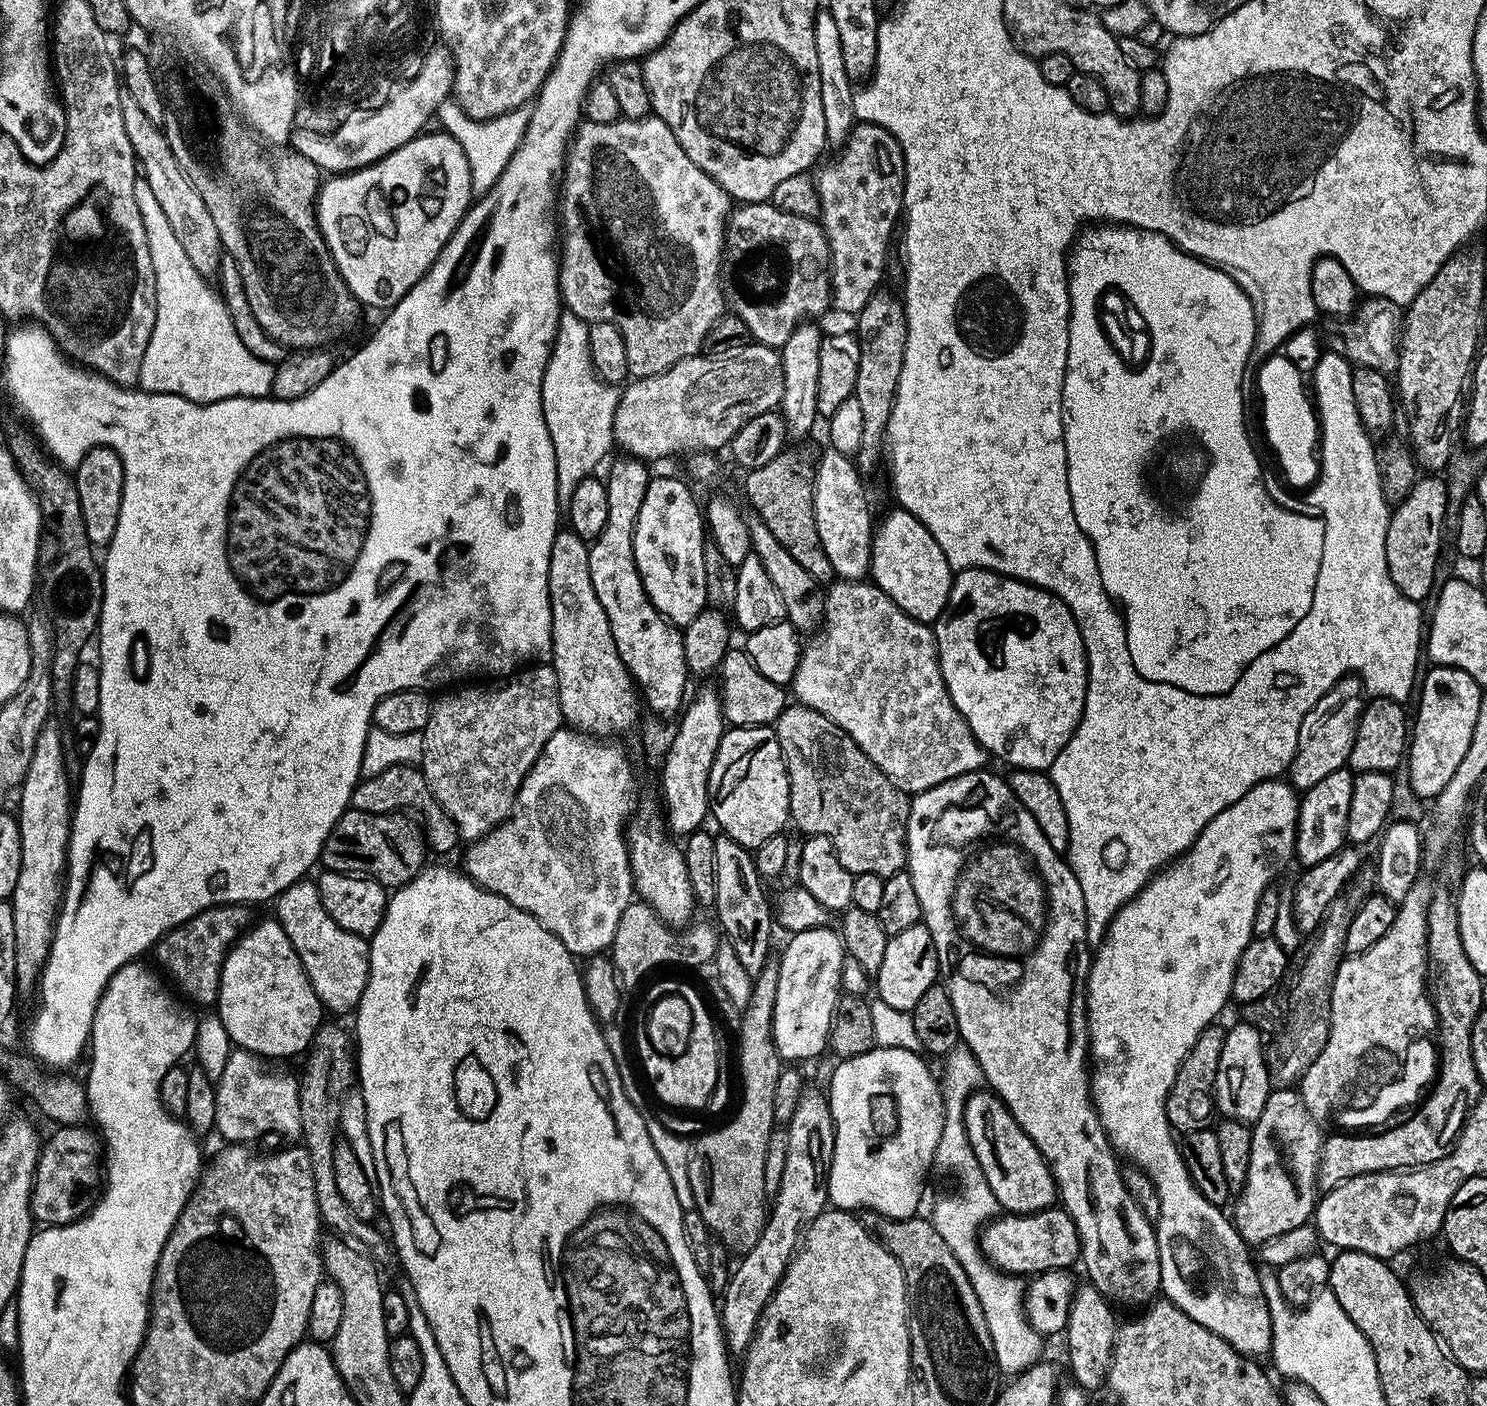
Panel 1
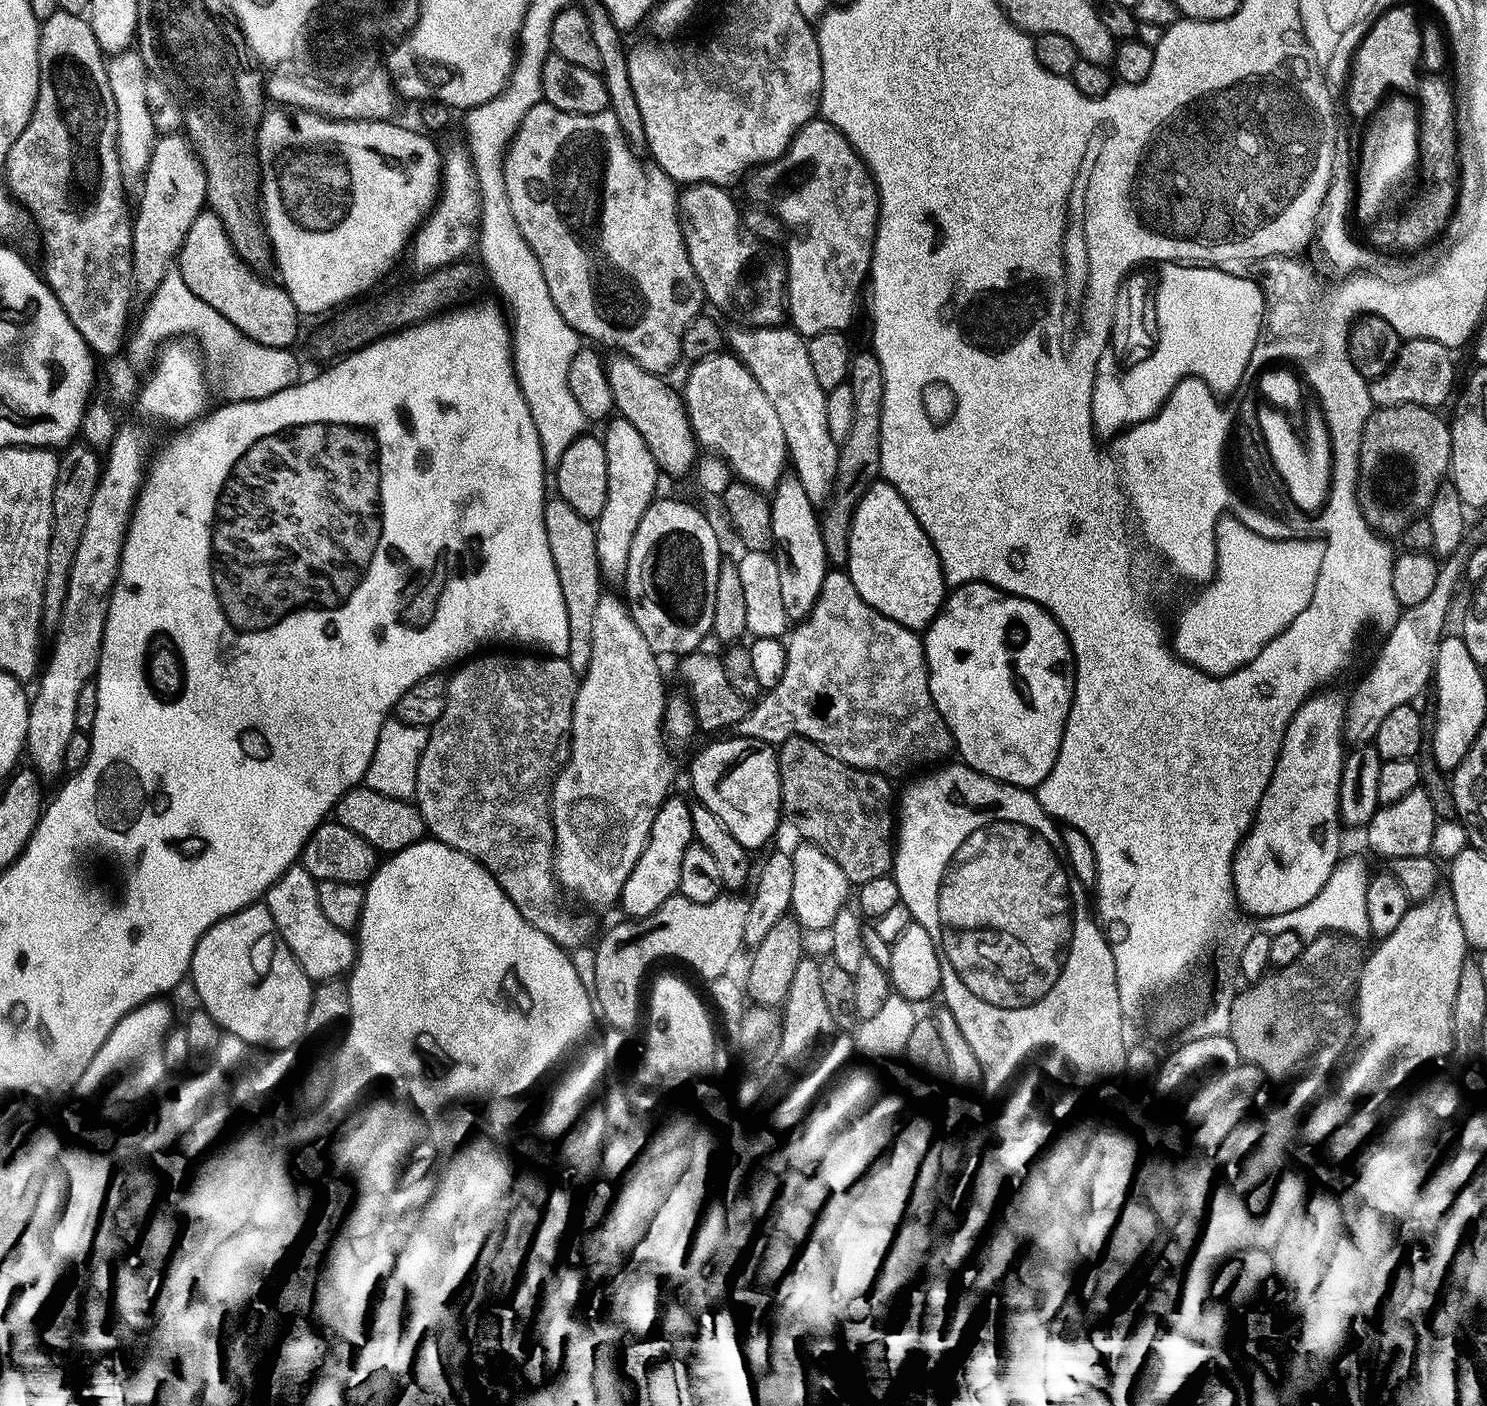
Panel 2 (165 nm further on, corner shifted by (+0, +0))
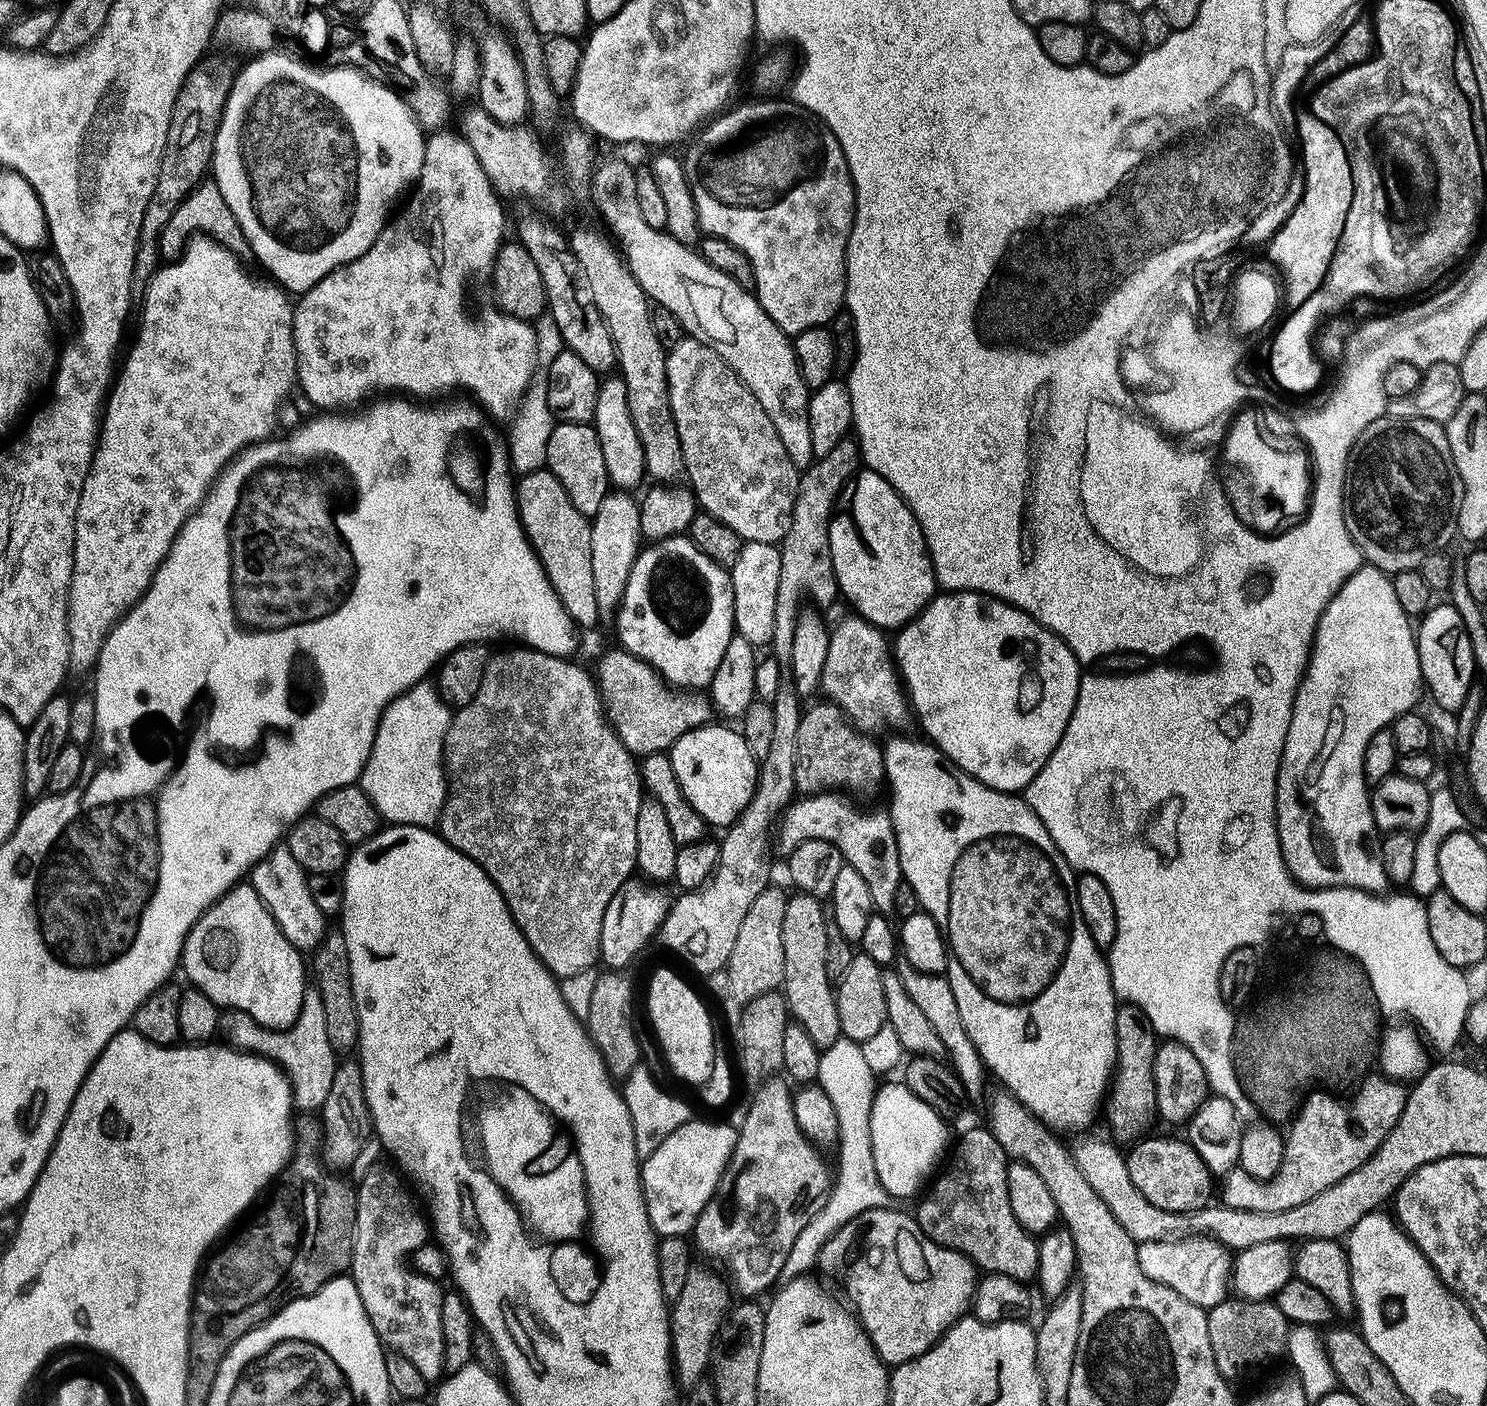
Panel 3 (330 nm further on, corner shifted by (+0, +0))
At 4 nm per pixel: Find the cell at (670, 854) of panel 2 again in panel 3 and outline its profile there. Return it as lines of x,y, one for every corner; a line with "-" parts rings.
630,878
621,886
618,894
610,898
606,918
602,918
600,935
600,960
605,969
627,969
627,964
659,933
670,907
670,896
660,888
663,887
649,886
643,879

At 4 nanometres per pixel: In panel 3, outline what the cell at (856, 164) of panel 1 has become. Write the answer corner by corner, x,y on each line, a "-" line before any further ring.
788,98
785,100
760,99
764,100
752,100
749,104
738,105
737,108
729,107
715,118
709,119
699,129
695,137
697,140
689,146
688,153
683,153
682,163
694,198
701,233
708,235
709,232
710,235
717,236
718,239
725,240
728,244
733,244
752,263
752,276
756,279
756,288
754,287
756,301
762,306
762,310
766,310
766,314
770,314
772,321
788,337
794,338
811,328
831,325
831,320
845,307
844,295
848,289
848,239
856,217
856,191
852,185
852,175
848,169
846,154
836,135
824,125
820,117

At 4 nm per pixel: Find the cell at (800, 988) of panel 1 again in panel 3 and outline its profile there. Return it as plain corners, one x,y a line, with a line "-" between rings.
692,1118
670,1134
652,1155
643,1159
641,1184
644,1204
651,1226
659,1237
686,1236
695,1229
701,1210
713,1196
725,1172
738,1136
735,1125
707,1123

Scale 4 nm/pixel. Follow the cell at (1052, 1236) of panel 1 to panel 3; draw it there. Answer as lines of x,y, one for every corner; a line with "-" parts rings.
896,1206
868,1209
850,1222
846,1222
840,1229
828,1240
819,1255
818,1268
824,1272
833,1272
838,1279
844,1280
844,1288
848,1291
848,1296
852,1299
851,1307
858,1317
859,1323
872,1340
872,1345
876,1347
876,1352
880,1359
889,1366
897,1366
922,1355
927,1351
939,1337
956,1323
961,1317
971,1309
972,1296
976,1292
978,1283
978,1269
972,1261
968,1260
961,1252
956,1252
953,1248
943,1248
941,1244
932,1241
924,1231
921,1230
919,1222
915,1215
899,1212

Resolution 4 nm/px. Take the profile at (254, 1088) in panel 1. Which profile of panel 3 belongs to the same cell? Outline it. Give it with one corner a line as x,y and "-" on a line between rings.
315,986
305,987
302,1010
289,1028
267,1028
262,1022
254,1022
254,1018
242,1010
226,1008
220,1013
218,1036
224,1039
221,1041
225,1045
273,1060
292,1083
292,1103
300,1112
316,1112
323,1108
326,1094
330,1094
330,1085
334,1083
338,1053
330,1046
322,994
318,994

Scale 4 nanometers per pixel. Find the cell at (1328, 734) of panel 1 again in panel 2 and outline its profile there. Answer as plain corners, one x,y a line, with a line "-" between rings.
1453,553
1445,557
1436,573
1434,589
1429,597
1418,602
1418,606
1403,609
1394,626
1387,629
1385,636
1388,637
1385,638
1372,669
1346,702
1344,738
1349,745
1373,743
1378,734
1378,726
1382,726
1386,714
1390,714
1394,706
1412,704
1415,696
1427,684
1429,687
1435,671
1437,646
1446,630
1444,626
1456,588
1460,580
1465,579
1468,559
1469,556
1456,556

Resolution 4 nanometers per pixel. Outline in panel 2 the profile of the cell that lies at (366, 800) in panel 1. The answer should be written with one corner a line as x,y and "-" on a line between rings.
367,786
351,788
336,803
334,816
342,826
353,828
359,836
366,838
366,842
370,842
370,846
380,854
401,852
406,846
416,844
426,836
424,819
415,803
378,794
378,790

